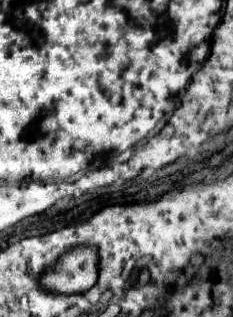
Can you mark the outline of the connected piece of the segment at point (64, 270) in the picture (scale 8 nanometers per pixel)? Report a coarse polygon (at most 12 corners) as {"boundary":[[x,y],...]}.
{"boundary":[[76,249],[40,283],[84,293],[96,283],[96,253]]}

